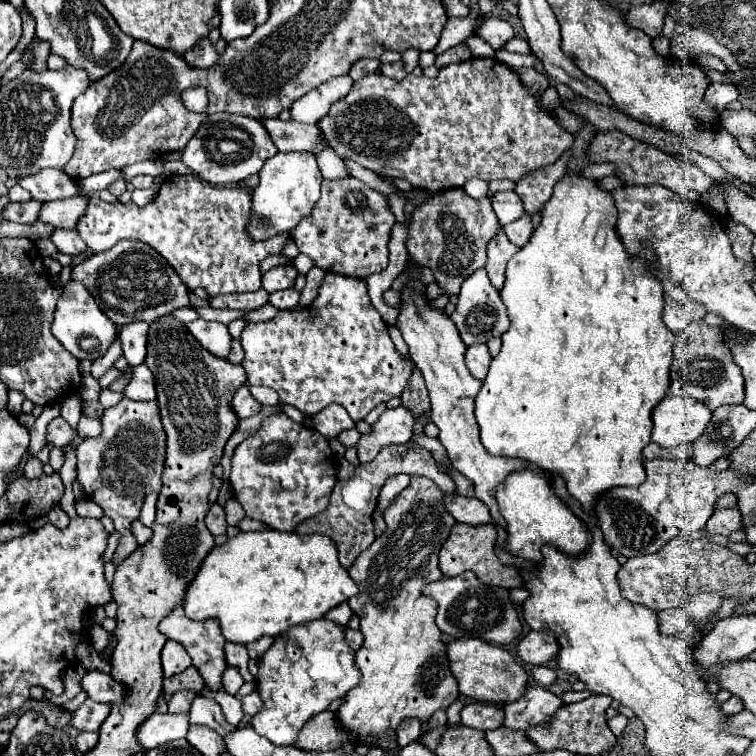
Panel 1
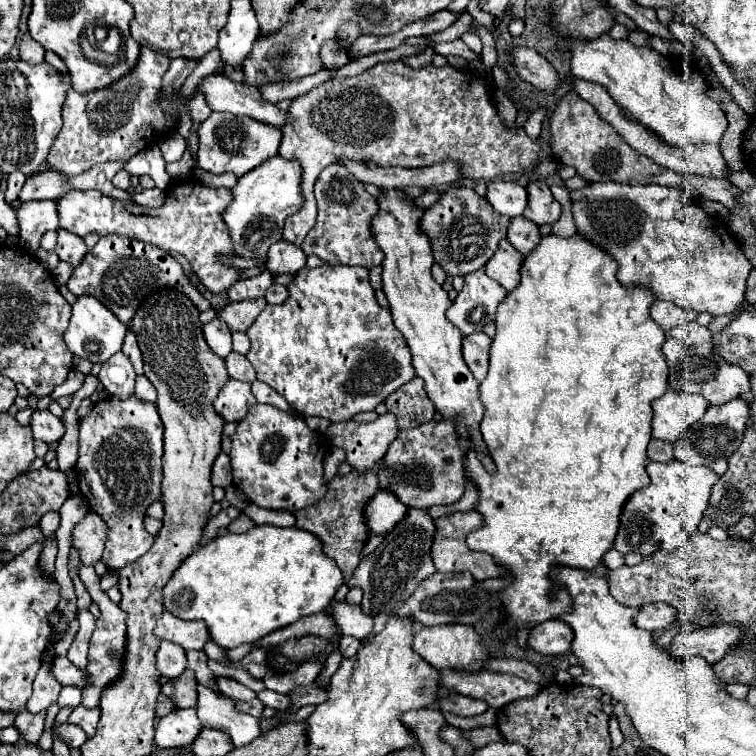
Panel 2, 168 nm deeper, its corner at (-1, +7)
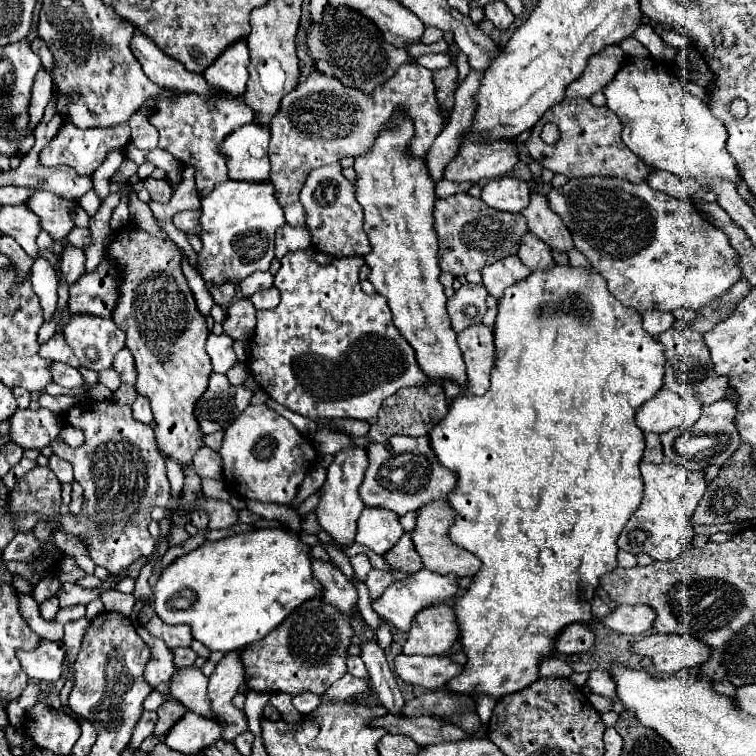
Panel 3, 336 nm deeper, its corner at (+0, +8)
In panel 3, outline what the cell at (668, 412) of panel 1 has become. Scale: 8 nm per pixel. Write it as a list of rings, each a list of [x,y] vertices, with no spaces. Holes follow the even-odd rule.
[[[660,390],[652,400],[644,402],[636,412],[636,424],[642,432],[664,434],[676,428],[688,428],[700,418],[702,404],[698,398],[680,396],[670,390]]]

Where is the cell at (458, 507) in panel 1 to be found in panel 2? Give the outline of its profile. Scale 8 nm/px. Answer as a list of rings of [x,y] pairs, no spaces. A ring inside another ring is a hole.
[[[449,419],[431,421],[409,431],[399,431],[381,459],[381,469],[377,471],[379,489],[391,491],[407,507],[427,509],[435,505],[451,505],[465,491],[463,455],[465,451],[455,437],[455,425]]]

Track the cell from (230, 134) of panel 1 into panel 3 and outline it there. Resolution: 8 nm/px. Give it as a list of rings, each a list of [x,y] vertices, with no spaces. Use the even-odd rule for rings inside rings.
[[[246,124],[230,132],[220,146],[220,154],[226,158],[228,176],[232,180],[248,182],[266,180],[270,174],[270,160],[266,154],[268,144],[270,126]]]

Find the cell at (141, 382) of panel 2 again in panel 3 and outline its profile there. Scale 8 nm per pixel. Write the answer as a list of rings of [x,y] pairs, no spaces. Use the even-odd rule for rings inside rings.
[[[140,394],[136,396],[134,404],[132,404],[132,412],[134,412],[134,418],[144,422],[144,424],[150,424],[152,422],[152,410],[150,410],[150,400],[148,398],[142,398]]]

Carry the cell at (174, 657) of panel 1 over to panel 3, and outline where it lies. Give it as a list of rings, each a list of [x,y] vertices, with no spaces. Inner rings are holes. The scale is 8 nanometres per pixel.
[[[140,626],[138,628],[138,634],[140,638],[150,646],[150,662],[146,664],[146,670],[144,670],[144,678],[146,682],[156,688],[158,684],[162,682],[168,682],[172,676],[174,676],[174,670],[176,670],[176,664],[174,664],[174,654],[172,650],[166,646],[166,642],[150,636],[150,632]]]

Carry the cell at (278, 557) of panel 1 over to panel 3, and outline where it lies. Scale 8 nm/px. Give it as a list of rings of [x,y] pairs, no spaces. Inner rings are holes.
[[[264,528],[240,532],[216,542],[204,542],[196,550],[176,558],[154,586],[154,608],[166,624],[188,624],[192,634],[210,650],[240,650],[270,630],[278,628],[288,614],[292,614],[306,598],[322,596],[322,586],[310,574],[312,546],[304,544],[298,532],[284,528]]]

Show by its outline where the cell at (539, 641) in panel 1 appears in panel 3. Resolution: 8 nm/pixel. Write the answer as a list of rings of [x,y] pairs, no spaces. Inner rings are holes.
[[[570,624],[554,640],[556,654],[578,654],[592,646],[594,632],[586,624]]]

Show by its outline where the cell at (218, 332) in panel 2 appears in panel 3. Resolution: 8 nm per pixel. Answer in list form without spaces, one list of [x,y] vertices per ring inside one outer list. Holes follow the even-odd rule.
[[[210,334],[206,340],[206,352],[214,364],[214,372],[222,372],[226,374],[238,360],[236,354],[232,350],[232,338],[228,334]]]

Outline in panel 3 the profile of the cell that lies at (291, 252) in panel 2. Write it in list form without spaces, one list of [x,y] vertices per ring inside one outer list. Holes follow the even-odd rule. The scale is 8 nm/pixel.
[[[282,226],[276,234],[276,258],[282,260],[290,252],[308,250],[312,246],[308,228],[294,228],[294,226]]]

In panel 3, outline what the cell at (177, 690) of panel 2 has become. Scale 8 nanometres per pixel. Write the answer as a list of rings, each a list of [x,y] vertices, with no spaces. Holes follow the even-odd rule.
[[[164,682],[162,686],[156,688],[160,694],[166,694],[166,702],[158,708],[158,722],[156,722],[156,730],[154,730],[160,736],[164,736],[172,728],[172,724],[182,716],[182,710],[186,710],[186,706],[182,706],[180,702],[174,702],[174,698],[170,698],[170,690],[166,690],[166,686],[168,686],[168,682]]]

